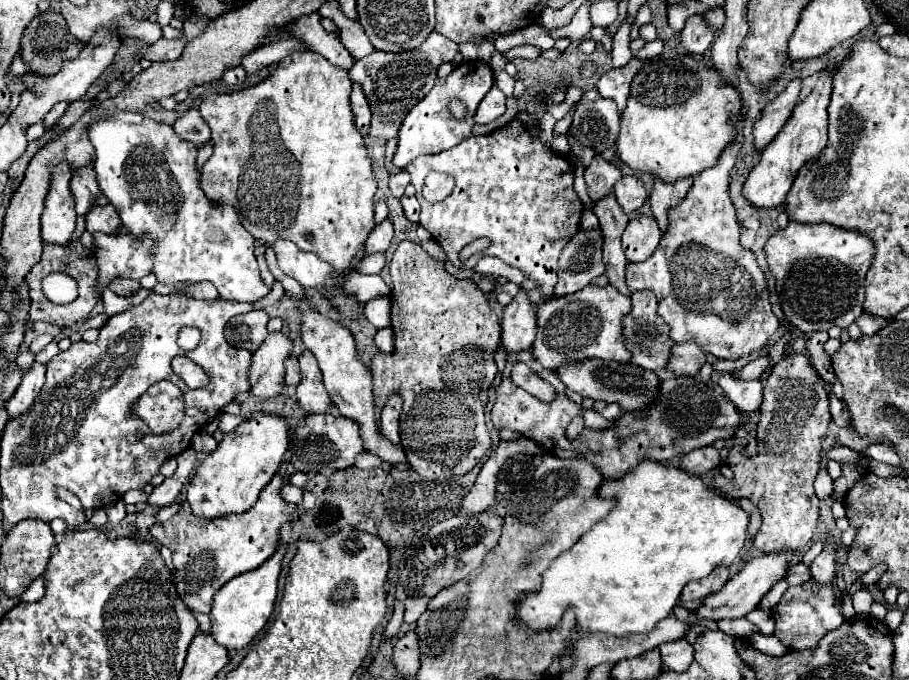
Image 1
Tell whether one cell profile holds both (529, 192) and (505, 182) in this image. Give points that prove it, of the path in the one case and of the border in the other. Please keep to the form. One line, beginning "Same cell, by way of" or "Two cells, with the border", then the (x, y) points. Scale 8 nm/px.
Same cell, by way of (526, 182)

